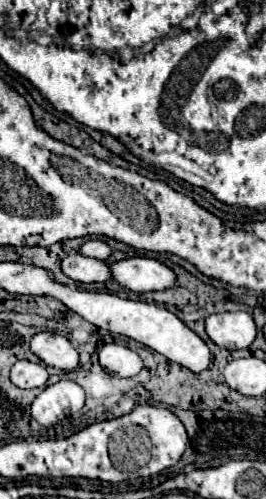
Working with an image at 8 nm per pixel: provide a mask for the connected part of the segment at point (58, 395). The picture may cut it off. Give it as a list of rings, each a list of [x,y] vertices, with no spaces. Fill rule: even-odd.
[[[57,381],[45,387],[33,401],[31,415],[37,423],[51,427],[77,413],[85,405],[85,391],[75,381]]]

